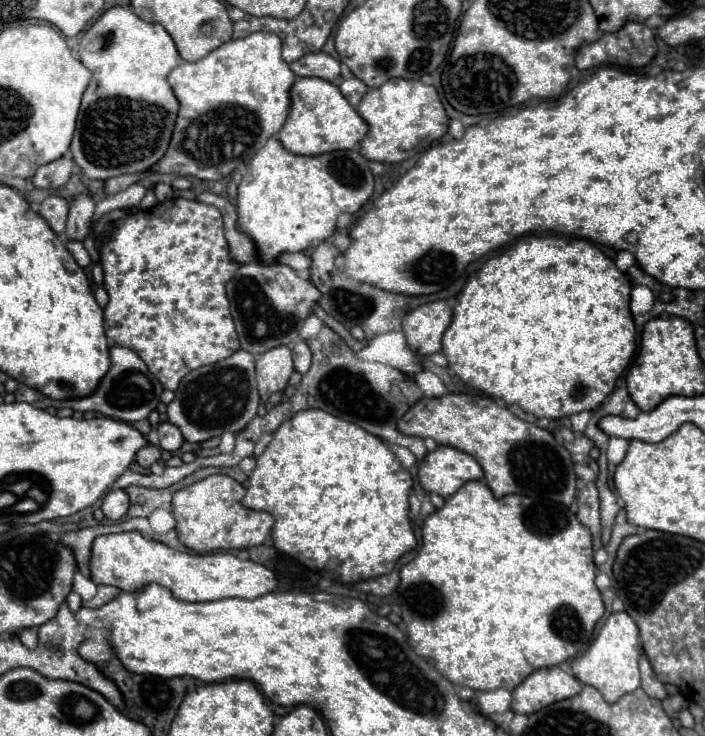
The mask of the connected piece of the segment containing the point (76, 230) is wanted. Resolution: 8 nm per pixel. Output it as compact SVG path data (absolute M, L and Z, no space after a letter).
M78 194L70 202L70 212L68 212L68 222L66 222L68 240L84 240L88 236L94 206L96 206L96 200L90 194Z

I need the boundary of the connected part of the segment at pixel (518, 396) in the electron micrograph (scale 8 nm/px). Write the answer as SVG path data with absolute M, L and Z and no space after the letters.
M527 234L517 239L502 254L492 256L480 268L480 272L466 282L466 286L458 294L452 324L444 332L442 352L448 358L450 370L454 370L456 376L464 384L468 384L468 386L492 396L492 398L498 398L498 400L502 400L506 404L518 404L524 412L534 414L536 418L556 420L556 418L564 418L564 416L570 416L570 414L584 412L584 410L594 410L614 390L618 376L627 371L638 348L636 344L636 327L634 320L632 320L632 314L630 314L631 290L632 285L631 282L628 282L628 277L624 276L616 268L616 264L596 244L592 244L588 240L582 240L582 238L572 238L572 236Z

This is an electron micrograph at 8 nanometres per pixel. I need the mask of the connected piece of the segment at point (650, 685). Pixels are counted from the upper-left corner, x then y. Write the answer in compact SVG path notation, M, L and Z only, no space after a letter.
M642 654L642 658L640 658L640 674L642 674L642 690L644 690L650 698L664 700L664 698L668 696L664 684L656 678L650 662L646 660L646 654Z

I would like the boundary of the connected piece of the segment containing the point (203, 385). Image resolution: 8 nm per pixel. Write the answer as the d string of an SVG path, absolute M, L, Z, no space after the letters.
M238 350L226 360L220 360L212 366L202 366L192 370L182 378L176 398L168 404L168 420L180 428L186 442L204 442L214 436L222 436L224 432L240 432L258 410L258 388L254 376L256 358Z

